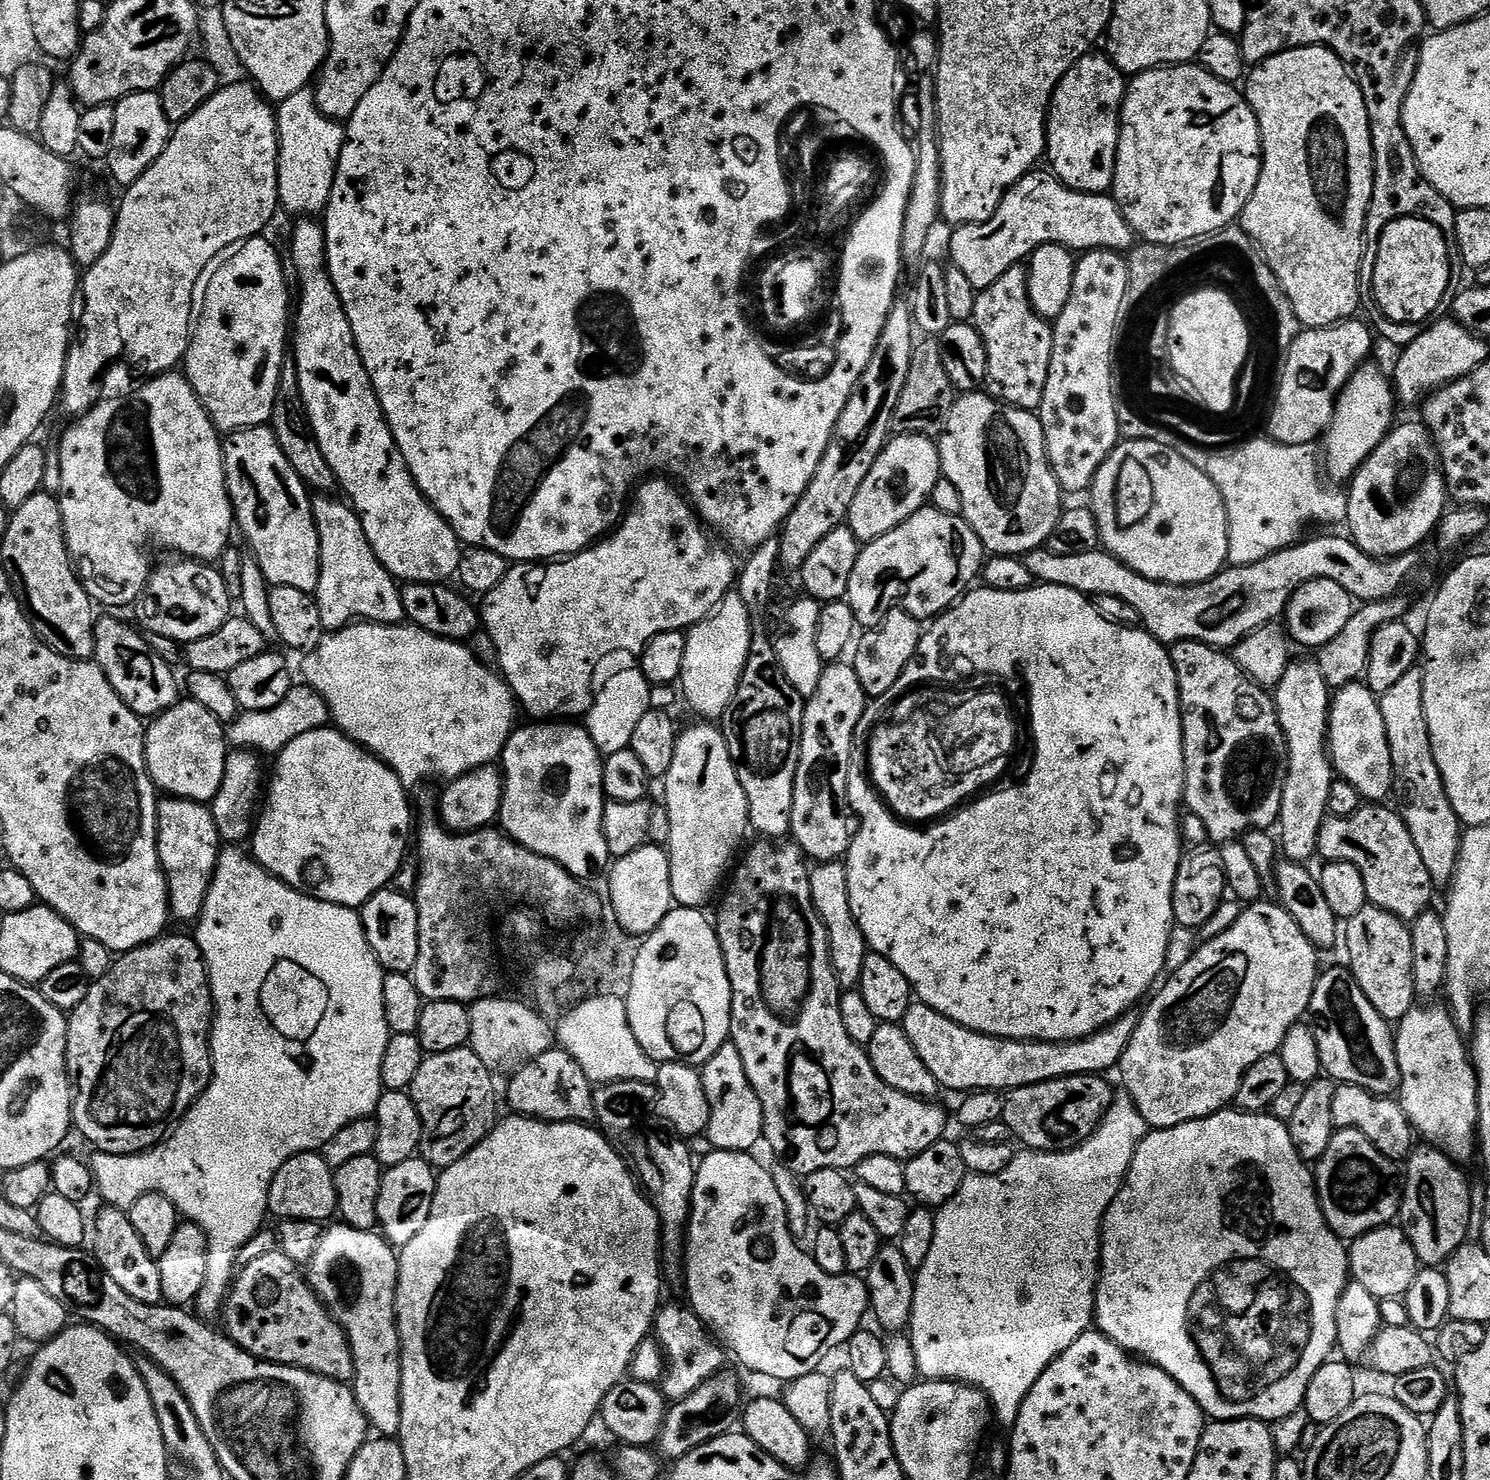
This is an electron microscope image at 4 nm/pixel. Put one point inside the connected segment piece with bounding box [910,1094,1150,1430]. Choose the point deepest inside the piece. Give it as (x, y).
(1010, 1282)

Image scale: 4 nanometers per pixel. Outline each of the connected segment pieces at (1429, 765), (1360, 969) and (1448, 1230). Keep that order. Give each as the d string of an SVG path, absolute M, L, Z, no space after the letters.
M1417 666L1402 674L1390 690L1379 693L1378 699L1390 746L1394 800L1400 803L1400 817L1406 822L1406 830L1410 830L1410 838L1414 838L1414 846L1418 846L1418 854L1422 854L1422 866L1430 870L1433 885L1451 885L1460 857L1462 821L1454 814L1450 798L1446 798L1446 786L1438 762L1434 762L1424 709L1423 667Z
M1371 906L1358 910L1342 932L1342 944L1348 947L1347 967L1358 982L1362 994L1376 1007L1378 1014L1389 1022L1398 1022L1417 1003L1412 963L1414 946L1412 929L1405 921Z
M1420 1147L1406 1161L1408 1176L1406 1172L1402 1180L1398 1224L1403 1228L1410 1246L1414 1246L1414 1254L1421 1265L1440 1266L1469 1239L1468 1227L1474 1224L1472 1192L1468 1189L1467 1178L1456 1169L1459 1168L1457 1161L1438 1148Z

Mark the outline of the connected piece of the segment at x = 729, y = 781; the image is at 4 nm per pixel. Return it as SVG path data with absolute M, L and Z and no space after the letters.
M712 722L696 723L677 735L674 763L665 774L662 787L663 807L670 818L666 851L668 861L672 863L673 901L681 908L703 909L704 903L715 894L720 879L722 884L729 875L741 851L740 843L744 835L749 835L750 825L746 790L742 790L742 782L738 782L723 731Z

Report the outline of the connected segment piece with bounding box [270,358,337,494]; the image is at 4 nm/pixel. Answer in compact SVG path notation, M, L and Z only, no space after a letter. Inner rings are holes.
M285 359L280 371L280 381L276 391L270 427L278 438L278 446L282 446L282 454L286 454L290 466L294 466L294 470L309 489L317 488L315 490L317 493L328 494L333 491L331 488L337 487L334 470L330 470L330 462L326 462L326 458L318 446L308 411L304 405L302 390L298 386L298 370L295 359Z

